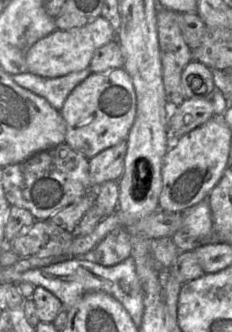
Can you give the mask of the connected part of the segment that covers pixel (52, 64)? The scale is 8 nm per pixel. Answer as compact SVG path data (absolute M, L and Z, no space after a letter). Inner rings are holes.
M99 16L85 26L69 30L57 29L38 40L27 52L28 72L44 78L56 78L89 67L94 52L116 39L116 32L104 17Z

